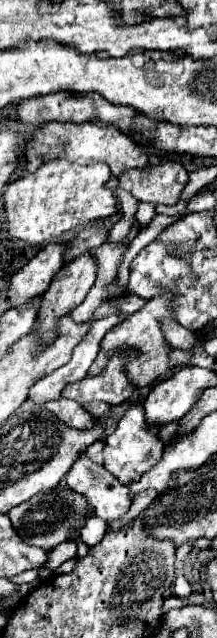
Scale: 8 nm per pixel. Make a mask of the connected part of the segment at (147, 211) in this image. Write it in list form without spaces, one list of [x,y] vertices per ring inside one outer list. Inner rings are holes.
[[[141,202],[139,208],[137,208],[137,214],[135,214],[135,220],[137,220],[137,224],[139,224],[139,230],[143,230],[143,228],[153,220],[155,214],[157,214],[157,212],[155,212],[155,206],[153,206],[153,204]]]

